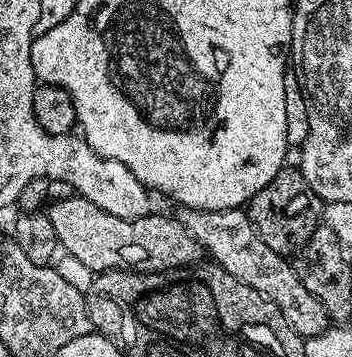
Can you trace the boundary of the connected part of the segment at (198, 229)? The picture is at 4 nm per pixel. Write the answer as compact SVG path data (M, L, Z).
M189 208L179 213L178 219L206 249L207 255L209 252L217 256L220 259L217 261L227 272L234 274L234 278L246 282L266 299L273 300L298 335L305 338L319 336L329 327L330 315L324 304L306 290L295 267L291 263L287 264L284 261L287 259L281 253L266 246L266 242L248 221L247 211L231 208L228 212L200 212L196 208Z

